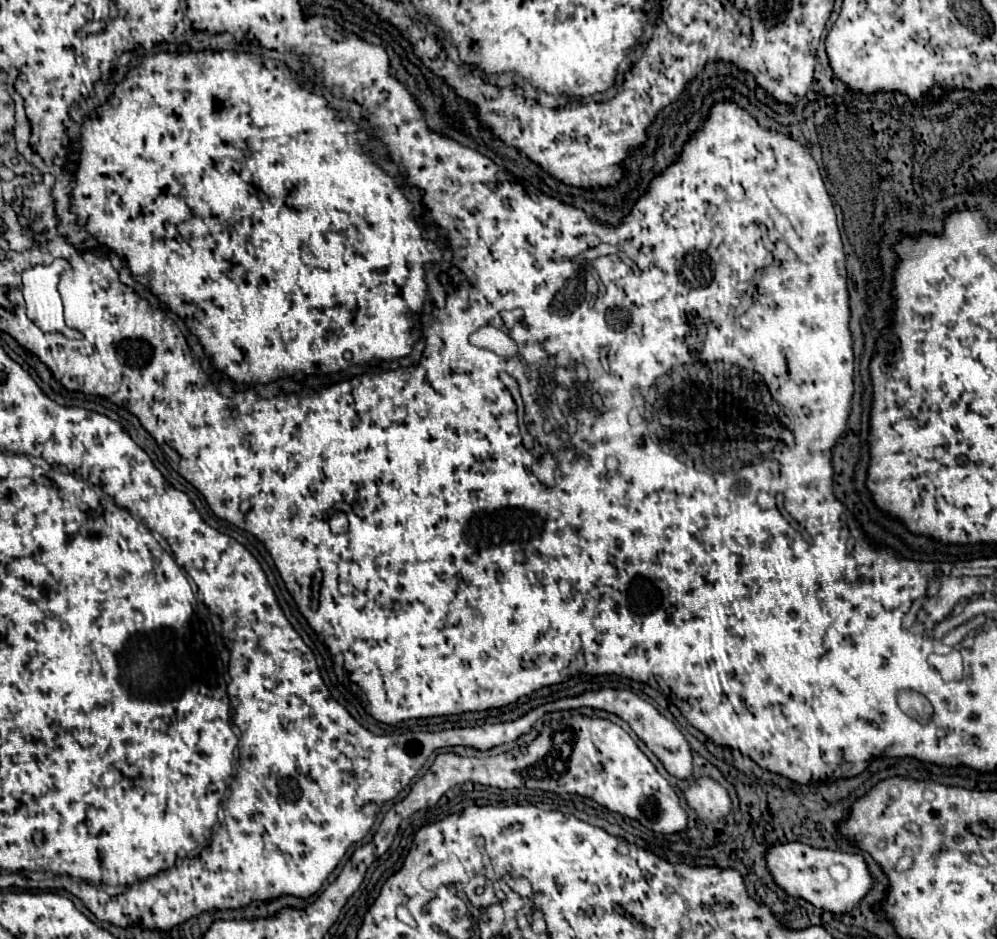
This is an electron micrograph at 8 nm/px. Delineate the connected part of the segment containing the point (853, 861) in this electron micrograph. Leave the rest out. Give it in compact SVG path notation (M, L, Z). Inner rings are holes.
M774 843L764 853L766 867L772 873L774 883L790 897L800 897L814 907L834 913L850 911L872 887L872 877L862 855L840 853L830 849L814 849L802 843ZM838 867L838 873L834 871Z

